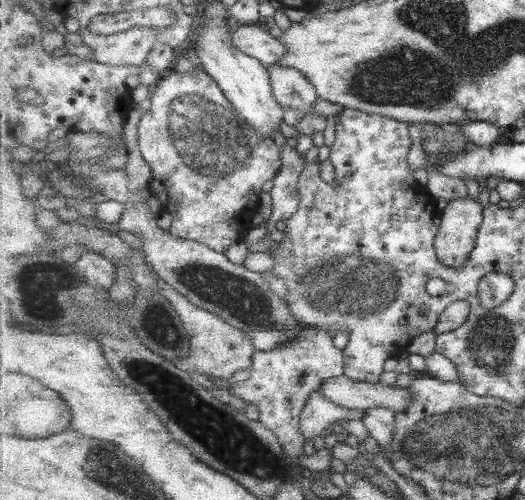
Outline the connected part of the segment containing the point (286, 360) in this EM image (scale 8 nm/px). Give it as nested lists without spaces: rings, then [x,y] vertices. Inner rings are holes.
[[[298,321],[298,323],[299,333],[287,344],[288,347],[278,347],[264,352],[257,350],[253,356],[250,377],[230,386],[230,390],[236,397],[256,406],[260,412],[259,420],[278,436],[278,441],[291,456],[295,466],[301,468],[300,456],[304,455],[304,444],[306,444],[306,437],[301,427],[301,412],[306,408],[306,404],[310,400],[309,396],[322,387],[325,381],[345,375],[345,353],[335,345],[332,334],[302,321]]]

